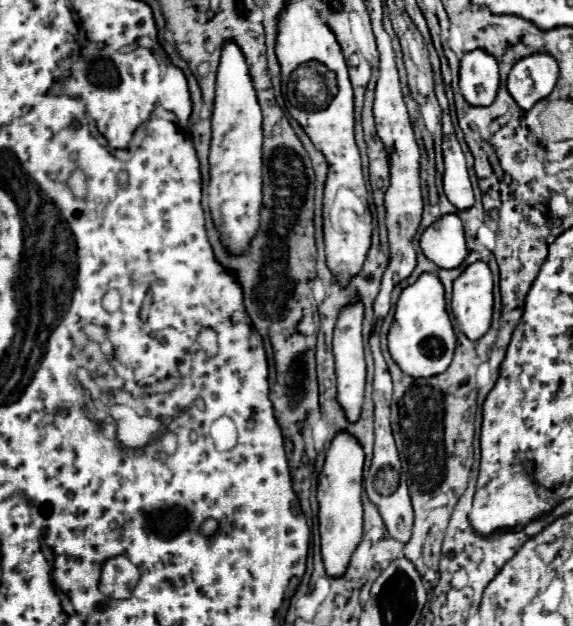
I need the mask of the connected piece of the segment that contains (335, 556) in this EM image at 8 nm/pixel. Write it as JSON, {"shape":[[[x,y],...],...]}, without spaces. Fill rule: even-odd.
{"shape":[[[340,430],[326,452],[326,462],[322,474],[318,476],[318,524],[322,538],[322,558],[330,576],[342,576],[346,572],[350,556],[362,538],[362,466],[364,450],[360,442],[350,436],[350,432]]]}

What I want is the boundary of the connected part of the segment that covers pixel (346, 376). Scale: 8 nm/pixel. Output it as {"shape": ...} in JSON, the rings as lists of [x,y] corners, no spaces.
{"shape":[[[350,302],[340,308],[338,322],[334,326],[334,358],[336,358],[336,376],[338,376],[338,402],[344,408],[350,422],[356,422],[364,402],[364,384],[366,384],[366,364],[364,364],[364,344],[362,344],[362,318],[364,304]]]}

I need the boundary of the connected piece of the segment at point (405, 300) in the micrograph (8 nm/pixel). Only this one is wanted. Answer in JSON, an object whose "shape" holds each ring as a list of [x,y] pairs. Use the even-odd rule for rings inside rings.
{"shape":[[[424,272],[412,286],[406,286],[398,298],[394,322],[388,332],[388,348],[392,360],[412,378],[428,378],[442,374],[454,356],[456,336],[446,312],[444,288],[438,276]]]}

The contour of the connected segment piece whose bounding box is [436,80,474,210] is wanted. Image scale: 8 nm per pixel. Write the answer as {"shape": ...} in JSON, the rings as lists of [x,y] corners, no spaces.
{"shape":[[[442,80],[436,82],[436,98],[440,102],[442,108],[442,132],[444,132],[444,140],[442,140],[442,152],[444,152],[444,192],[448,196],[448,200],[458,208],[458,210],[466,210],[474,204],[474,194],[472,194],[472,184],[466,172],[466,160],[464,160],[464,152],[458,144],[458,140],[454,138],[454,126],[450,122],[450,114],[448,114],[448,100],[444,94],[444,84]]]}

